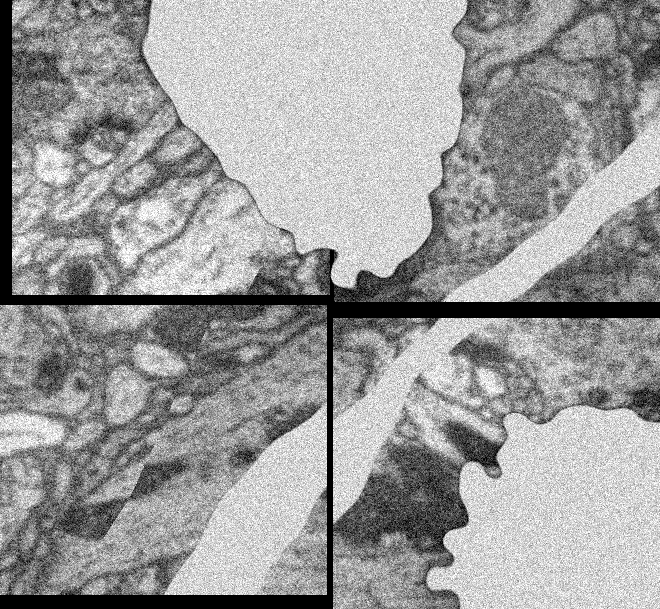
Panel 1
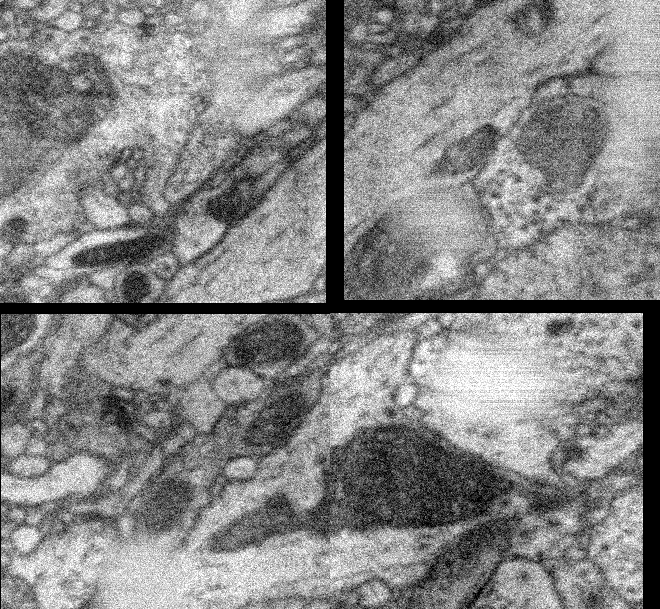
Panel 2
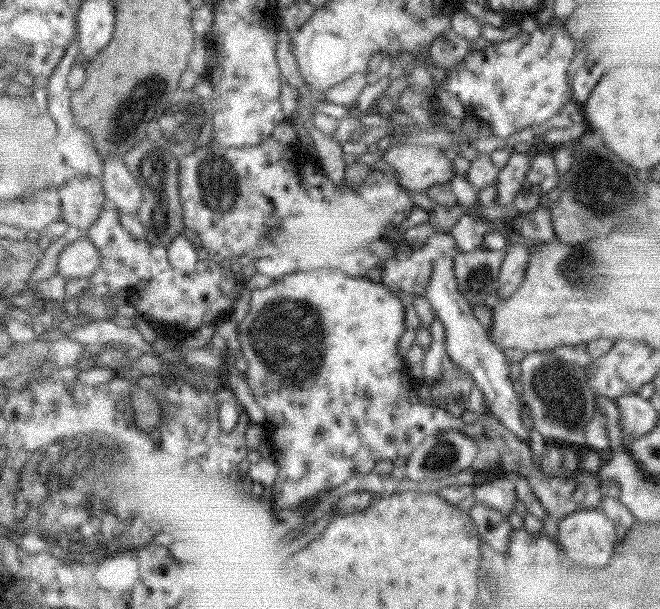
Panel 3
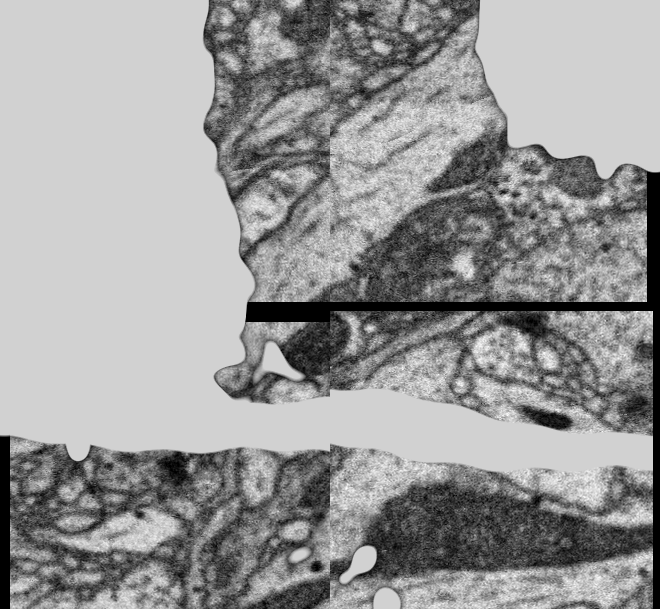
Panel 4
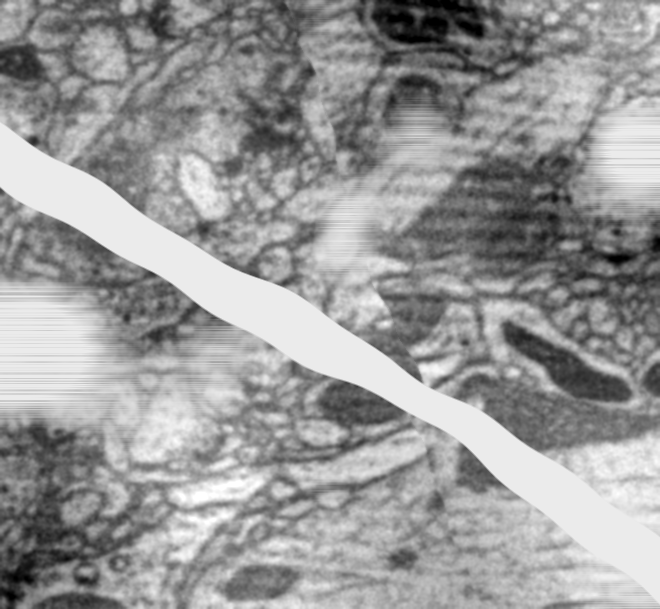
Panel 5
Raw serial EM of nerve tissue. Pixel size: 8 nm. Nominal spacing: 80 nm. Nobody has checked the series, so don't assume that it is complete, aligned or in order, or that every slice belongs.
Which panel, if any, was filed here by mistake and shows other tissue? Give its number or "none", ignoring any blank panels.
3

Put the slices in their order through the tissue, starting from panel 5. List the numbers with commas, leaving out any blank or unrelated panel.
5, 1, 4, 2

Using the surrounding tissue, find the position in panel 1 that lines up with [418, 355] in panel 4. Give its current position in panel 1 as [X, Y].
[340, 355]

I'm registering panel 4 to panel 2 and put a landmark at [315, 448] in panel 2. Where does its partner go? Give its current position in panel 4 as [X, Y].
[356, 499]

